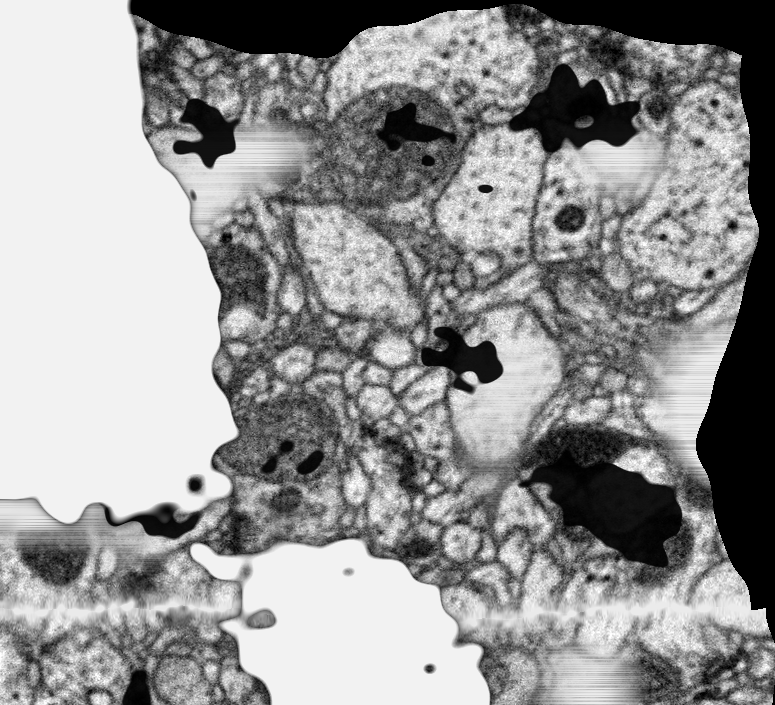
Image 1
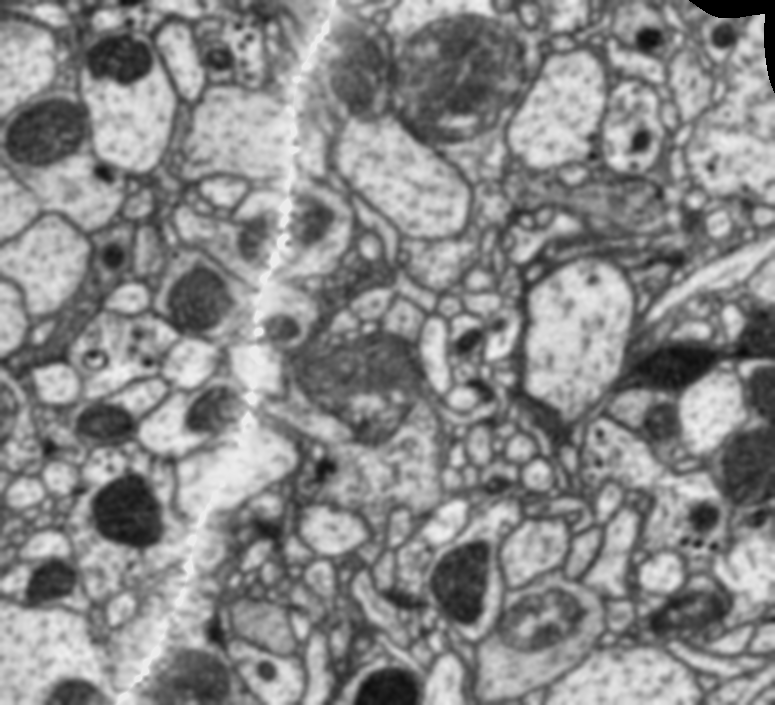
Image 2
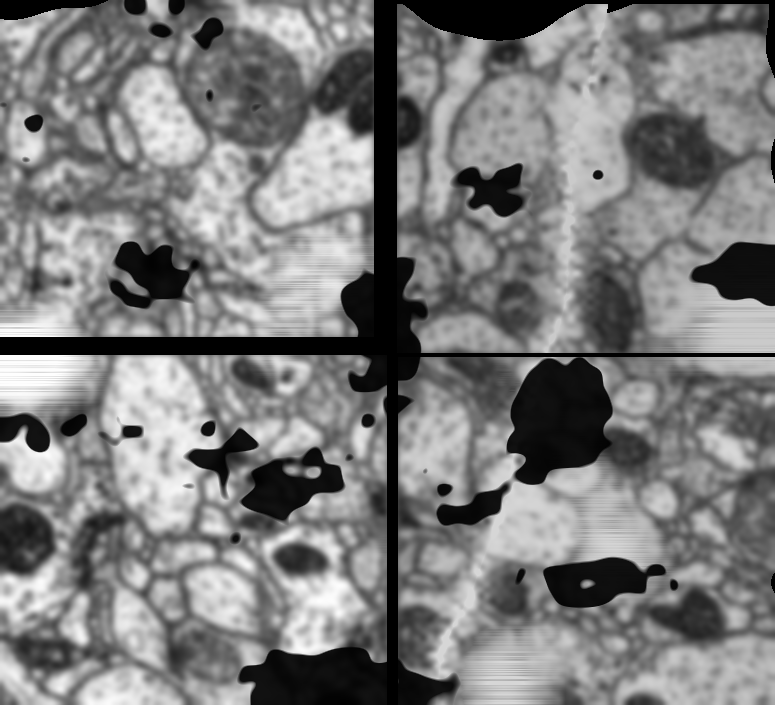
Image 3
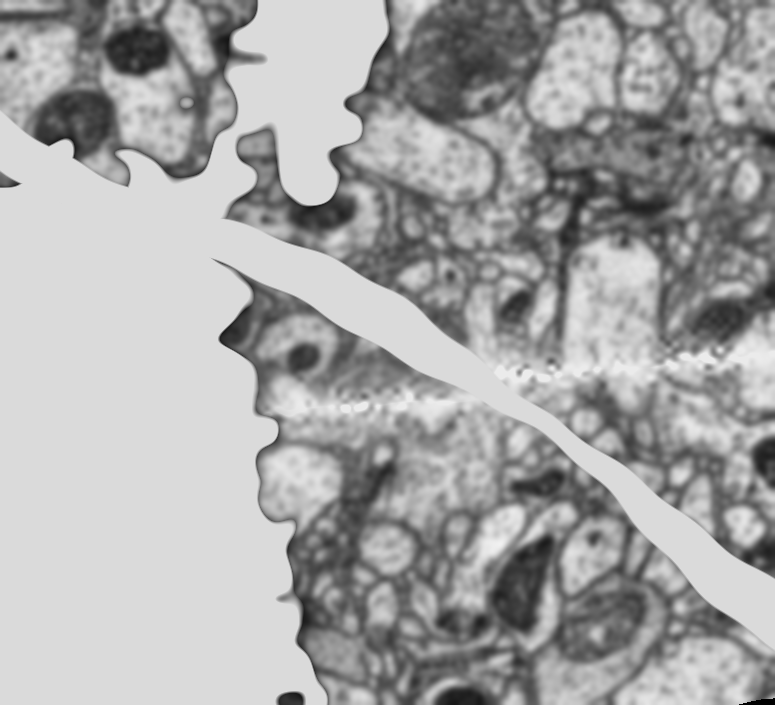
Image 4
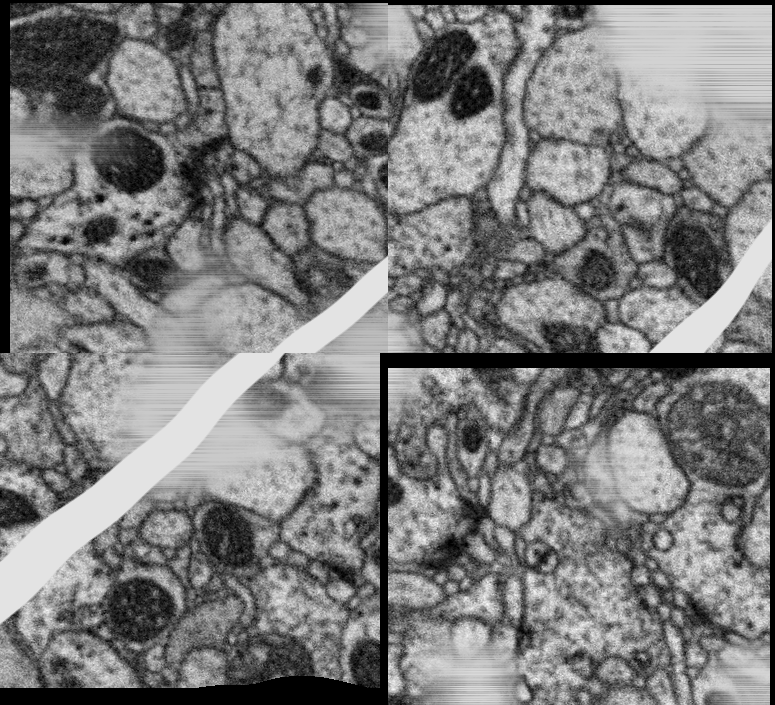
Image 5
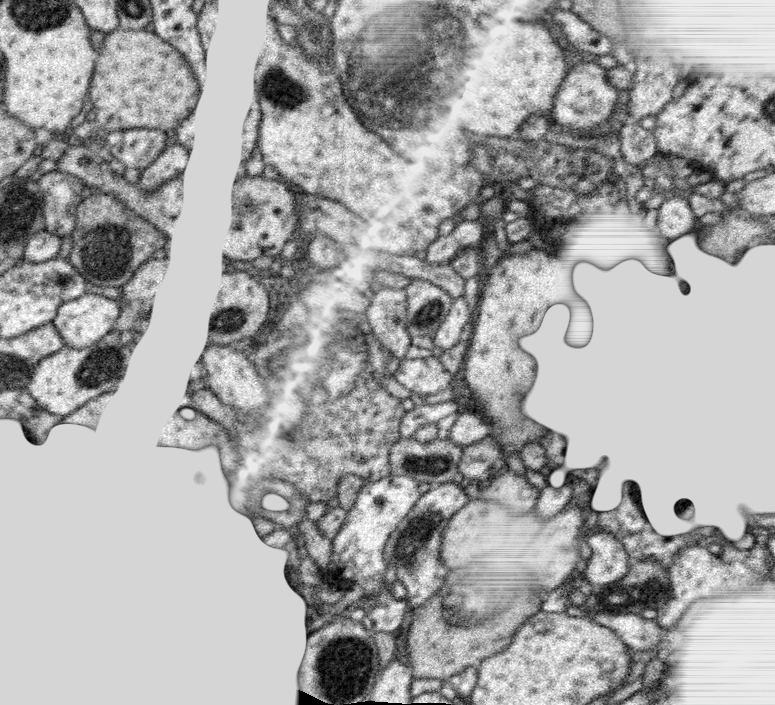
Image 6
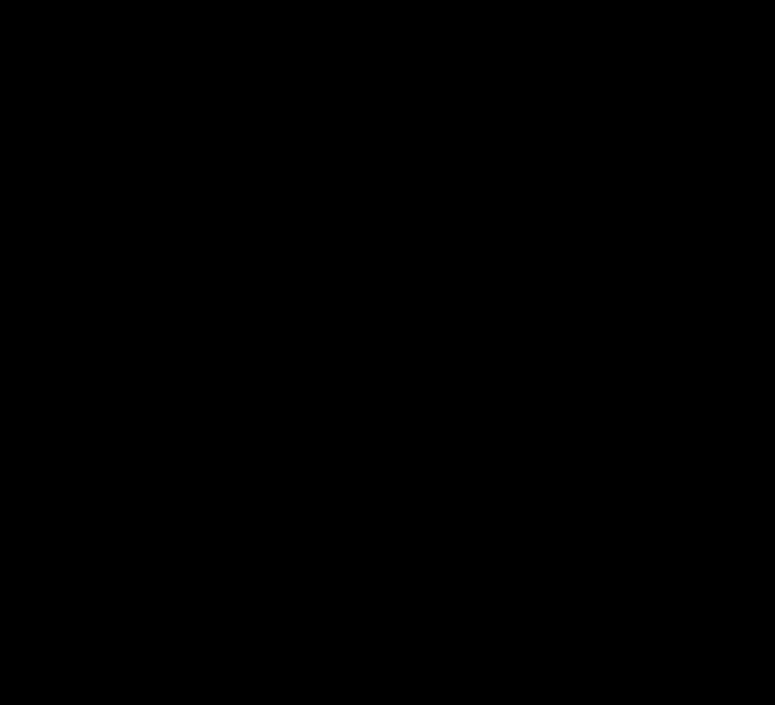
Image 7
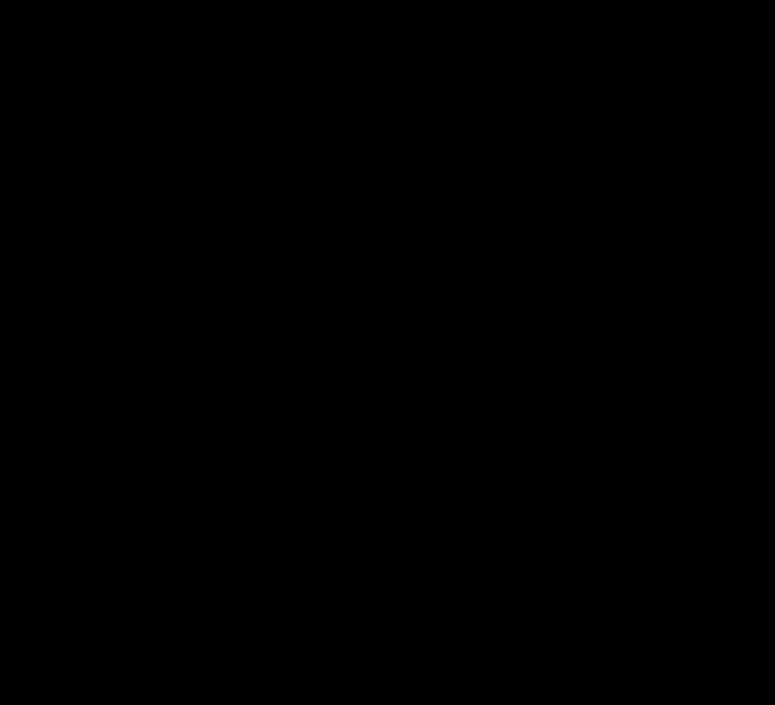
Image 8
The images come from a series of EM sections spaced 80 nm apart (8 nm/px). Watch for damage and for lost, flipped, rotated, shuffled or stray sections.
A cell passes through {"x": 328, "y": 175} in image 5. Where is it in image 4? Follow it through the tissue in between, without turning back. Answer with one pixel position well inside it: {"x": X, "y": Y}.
{"x": 650, "y": 477}

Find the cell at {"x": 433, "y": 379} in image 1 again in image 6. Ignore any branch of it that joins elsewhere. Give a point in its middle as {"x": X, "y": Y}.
{"x": 448, "y": 335}

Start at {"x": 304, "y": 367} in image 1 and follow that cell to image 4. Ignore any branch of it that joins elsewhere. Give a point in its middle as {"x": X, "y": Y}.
{"x": 417, "y": 276}

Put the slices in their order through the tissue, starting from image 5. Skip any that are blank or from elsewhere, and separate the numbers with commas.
5, 3, 6, 4, 2, 1

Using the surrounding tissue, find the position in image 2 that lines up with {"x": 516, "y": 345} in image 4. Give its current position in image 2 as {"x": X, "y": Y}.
{"x": 468, "y": 372}

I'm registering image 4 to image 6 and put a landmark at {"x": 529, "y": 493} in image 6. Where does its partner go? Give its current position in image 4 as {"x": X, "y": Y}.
{"x": 652, "y": 479}

